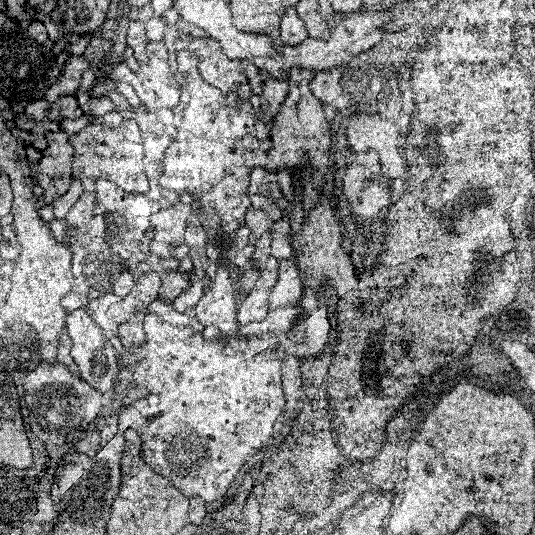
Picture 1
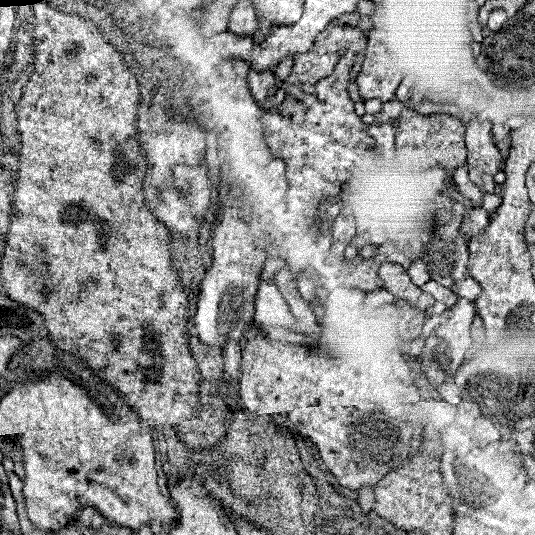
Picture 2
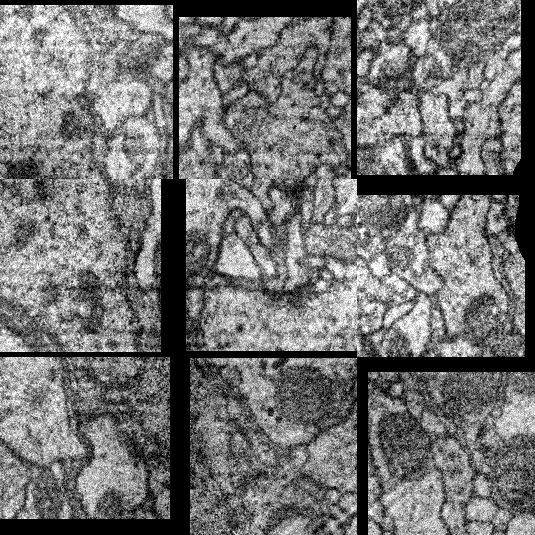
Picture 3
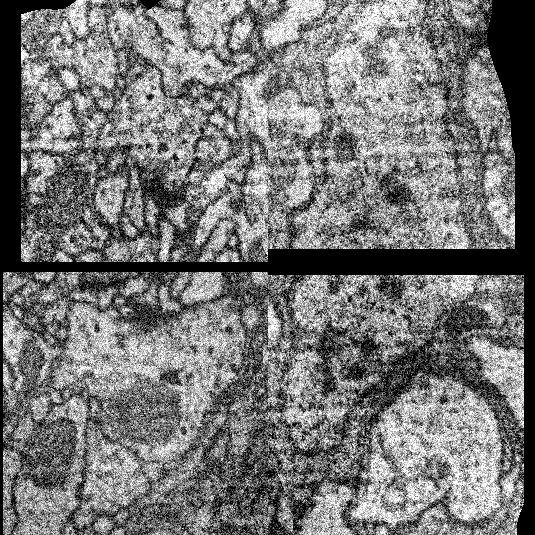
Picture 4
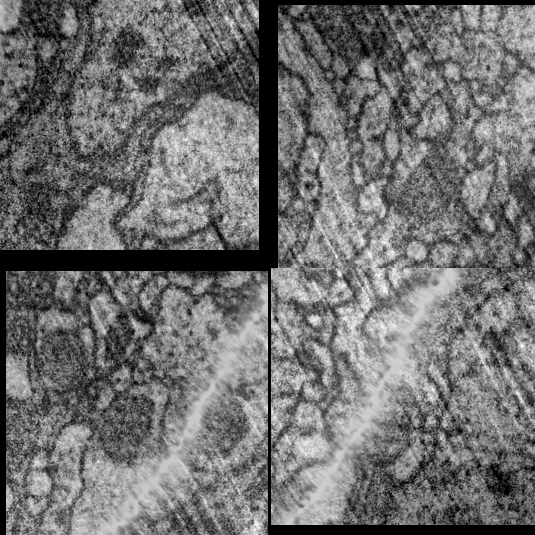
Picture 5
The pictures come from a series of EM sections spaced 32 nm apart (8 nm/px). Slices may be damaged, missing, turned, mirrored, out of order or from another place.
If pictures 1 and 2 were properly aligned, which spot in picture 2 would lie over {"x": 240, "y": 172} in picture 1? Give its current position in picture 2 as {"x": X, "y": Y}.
{"x": 297, "y": 164}

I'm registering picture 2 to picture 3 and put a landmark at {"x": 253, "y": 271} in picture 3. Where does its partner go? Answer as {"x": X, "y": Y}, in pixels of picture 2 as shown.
{"x": 290, "y": 323}

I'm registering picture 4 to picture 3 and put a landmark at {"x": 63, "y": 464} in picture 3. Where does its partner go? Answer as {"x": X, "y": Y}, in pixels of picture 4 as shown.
{"x": 374, "y": 530}

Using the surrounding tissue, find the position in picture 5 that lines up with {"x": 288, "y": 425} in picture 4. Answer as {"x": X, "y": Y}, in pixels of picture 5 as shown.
{"x": 73, "y": 126}

